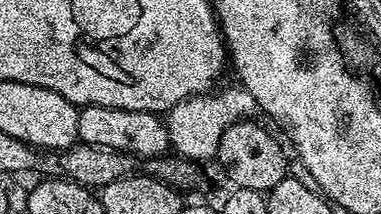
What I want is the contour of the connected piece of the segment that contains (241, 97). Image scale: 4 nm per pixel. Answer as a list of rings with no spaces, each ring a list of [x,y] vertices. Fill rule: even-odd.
[[[239,84],[227,86],[221,92],[201,93],[177,103],[166,113],[165,121],[168,130],[170,147],[178,156],[194,162],[211,160],[217,155],[219,140],[223,130],[239,120],[252,119],[260,113],[260,108]]]

